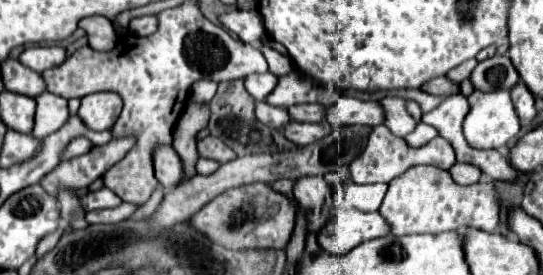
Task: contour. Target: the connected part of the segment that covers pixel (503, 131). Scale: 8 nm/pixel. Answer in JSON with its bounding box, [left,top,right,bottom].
[464,90,520,150]

